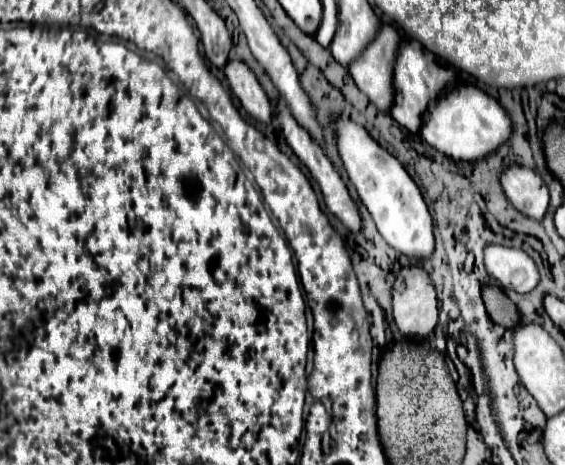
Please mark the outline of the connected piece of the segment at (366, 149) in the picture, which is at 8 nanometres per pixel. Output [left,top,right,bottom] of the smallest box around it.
[335,117,435,259]

